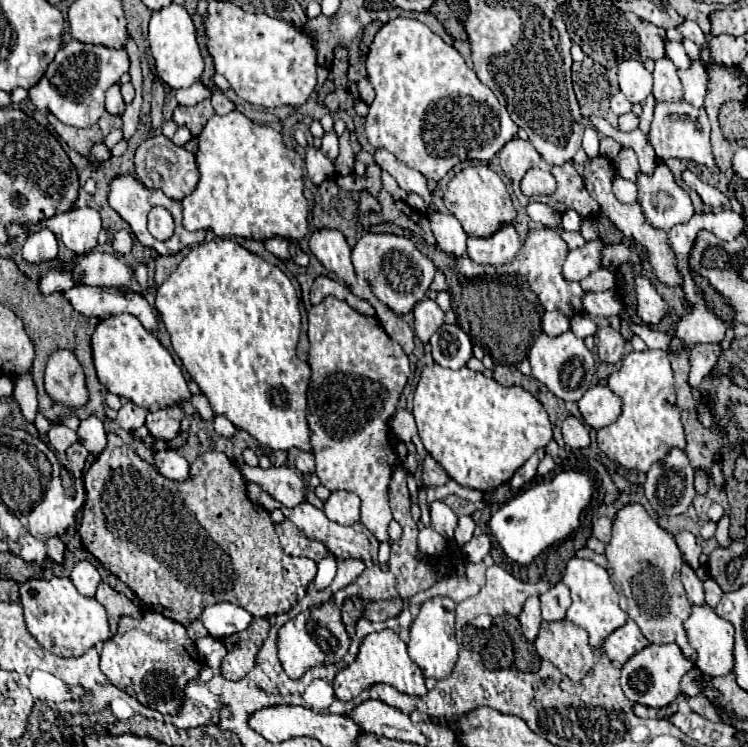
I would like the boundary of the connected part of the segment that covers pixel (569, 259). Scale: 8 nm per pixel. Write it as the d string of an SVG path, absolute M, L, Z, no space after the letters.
M592 240L592 242L586 242L584 248L570 250L562 266L564 278L572 282L580 282L590 272L598 270L600 268L600 248L602 248L602 240Z

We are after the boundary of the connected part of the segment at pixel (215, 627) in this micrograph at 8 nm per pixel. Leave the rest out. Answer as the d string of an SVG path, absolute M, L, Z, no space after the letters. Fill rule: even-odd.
M218 602L218 604L206 606L200 620L214 638L224 638L248 628L252 616L238 604Z

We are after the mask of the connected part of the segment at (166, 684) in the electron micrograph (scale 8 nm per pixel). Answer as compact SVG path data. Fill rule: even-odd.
M148 610L140 620L130 616L120 618L118 632L102 646L100 668L116 688L124 690L144 706L162 714L176 714L186 698L184 684L198 676L202 660L180 622Z

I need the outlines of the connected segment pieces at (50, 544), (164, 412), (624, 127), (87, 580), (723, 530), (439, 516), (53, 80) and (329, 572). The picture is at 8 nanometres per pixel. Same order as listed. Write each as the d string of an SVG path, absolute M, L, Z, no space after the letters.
M52 536L52 538L46 540L46 550L48 550L48 556L50 556L54 562L62 564L66 548L64 548L64 544L62 544L62 540L60 540L58 536Z
M174 404L172 408L160 408L156 412L150 412L146 418L146 426L154 438L172 440L180 432L182 418L184 418L184 414L182 414L180 406Z
M628 112L628 114L622 114L620 116L620 124L618 124L618 128L622 130L622 132L628 132L628 130L636 130L638 128L638 116L634 114L634 112Z
M88 560L76 562L74 568L72 568L70 578L72 578L74 586L78 588L78 592L84 594L84 596L94 596L96 586L100 584L100 574Z
M724 514L722 520L718 522L718 530L716 530L716 540L720 546L728 546L730 544L730 536L728 536L728 526L730 526L730 516Z
M432 502L430 504L430 526L442 534L446 540L454 536L454 528L458 524L456 514L444 504L444 502Z
M72 40L58 50L44 78L28 92L36 108L48 108L60 122L76 128L92 128L104 114L104 92L128 72L128 66L126 48L114 50Z
M328 554L326 558L322 558L318 562L318 574L314 578L314 584L316 584L318 590L326 588L332 582L332 578L336 576L336 566L338 566L338 558L332 556L332 554Z

